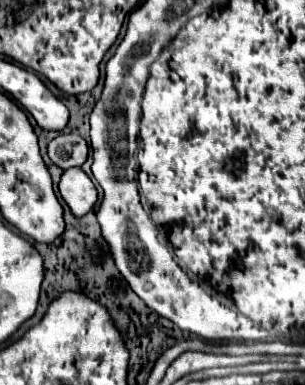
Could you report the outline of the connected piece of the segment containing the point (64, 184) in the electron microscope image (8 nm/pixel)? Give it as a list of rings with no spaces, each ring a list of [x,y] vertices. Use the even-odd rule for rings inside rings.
[[[68,168],[60,178],[60,194],[74,216],[84,216],[98,200],[96,186],[82,168]]]

